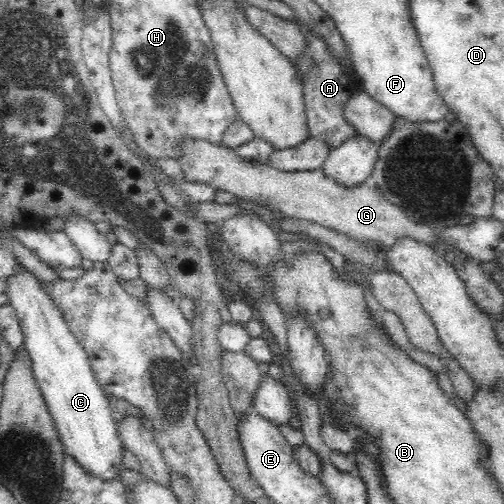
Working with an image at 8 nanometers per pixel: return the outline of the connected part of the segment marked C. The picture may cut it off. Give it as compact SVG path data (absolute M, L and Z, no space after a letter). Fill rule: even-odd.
M22 267L5 282L9 304L18 315L23 346L29 354L36 385L53 416L65 452L104 481L117 477L123 468L123 442L116 434L116 420L111 415L108 395L98 385L84 347L68 329L63 313L38 276Z

